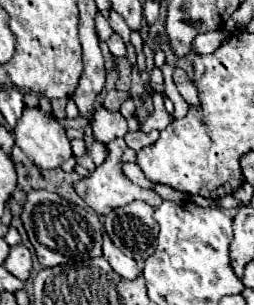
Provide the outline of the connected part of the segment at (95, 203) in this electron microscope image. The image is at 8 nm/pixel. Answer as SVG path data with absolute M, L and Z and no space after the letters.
M114 139L110 143L110 157L98 165L94 169L94 173L90 173L88 177L80 179L80 183L76 183L76 193L100 215L108 215L112 209L118 209L118 207L124 207L126 203L134 201L134 199L140 199L140 201L146 201L148 205L152 207L158 207L162 203L162 199L152 191L152 189L142 189L138 185L134 185L130 179L126 179L126 175L122 175L122 169L118 167L118 163L122 163L122 153L126 149L126 141L124 139Z

